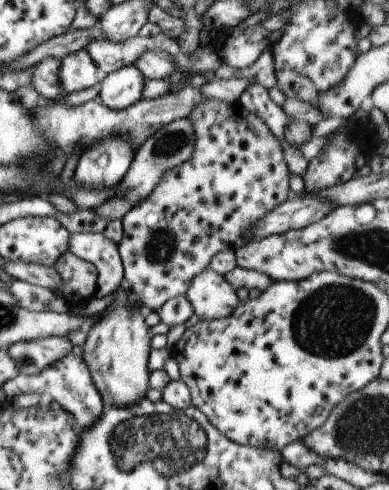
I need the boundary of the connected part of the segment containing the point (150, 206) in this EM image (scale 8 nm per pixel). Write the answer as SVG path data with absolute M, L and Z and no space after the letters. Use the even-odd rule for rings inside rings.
M209 98L197 104L192 112L189 112L189 121L194 131L194 150L191 157L176 168L166 171L159 180L159 183L152 189L152 192L135 204L123 217L122 228L124 231L122 240L118 243L118 252L124 265L125 282L131 289L136 300L144 306L146 312L159 311L160 307L168 300L177 296L185 296L193 278L203 270L209 268L211 258L223 250L233 250L244 246L250 239L250 232L253 226L267 214L271 213L278 205L281 205L291 194L289 181L291 172L287 168L283 158L282 143L273 135L267 124L257 114L245 109L239 101L226 102Z

